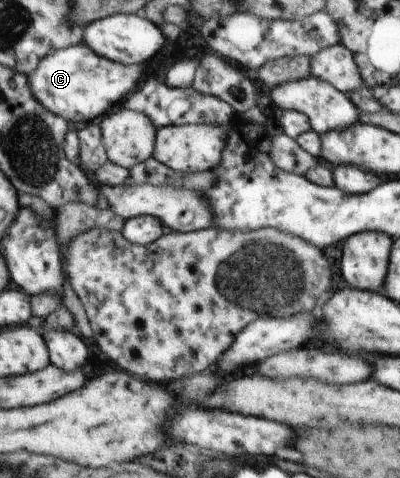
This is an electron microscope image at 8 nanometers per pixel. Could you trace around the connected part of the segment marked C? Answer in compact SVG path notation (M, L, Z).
M74 45L48 53L38 68L28 75L31 89L38 102L49 111L70 122L90 122L124 100L140 83L144 68L125 65L96 54L88 45Z

